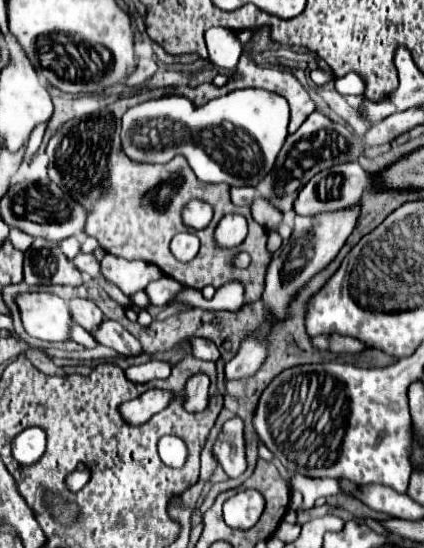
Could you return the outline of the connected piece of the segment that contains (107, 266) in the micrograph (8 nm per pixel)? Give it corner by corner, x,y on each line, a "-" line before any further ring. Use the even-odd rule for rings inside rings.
109,253
101,259
101,273
105,279
113,281
125,295
143,291
151,281
163,277
161,269
153,263
129,261
123,257
113,257

